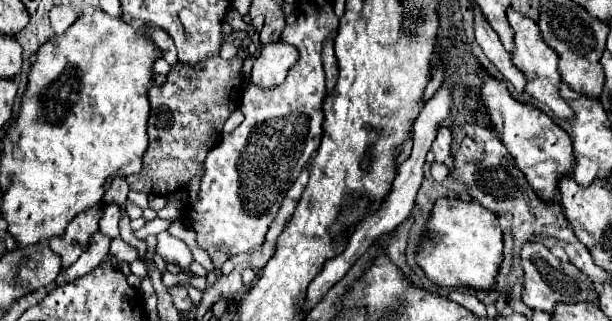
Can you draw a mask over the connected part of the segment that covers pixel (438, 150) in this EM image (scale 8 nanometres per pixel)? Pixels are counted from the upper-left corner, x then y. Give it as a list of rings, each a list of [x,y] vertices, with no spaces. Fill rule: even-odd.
[[[440,127],[438,135],[432,143],[432,147],[426,156],[426,163],[434,162],[444,163],[448,167],[448,171],[454,171],[454,157],[450,153],[450,145],[452,145],[452,133],[448,127]]]

